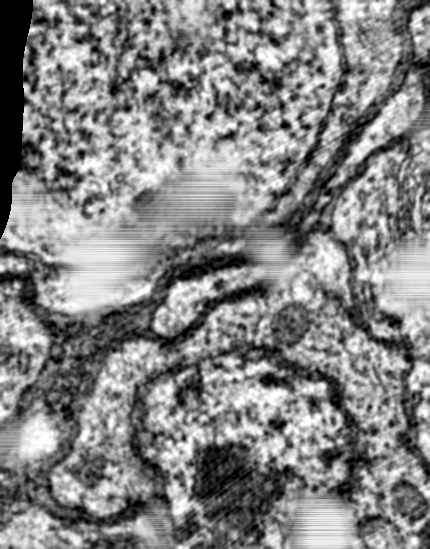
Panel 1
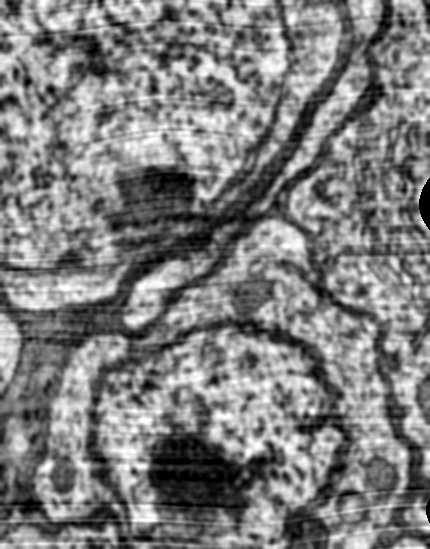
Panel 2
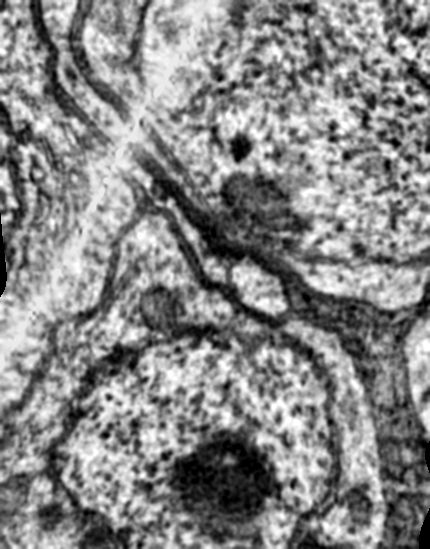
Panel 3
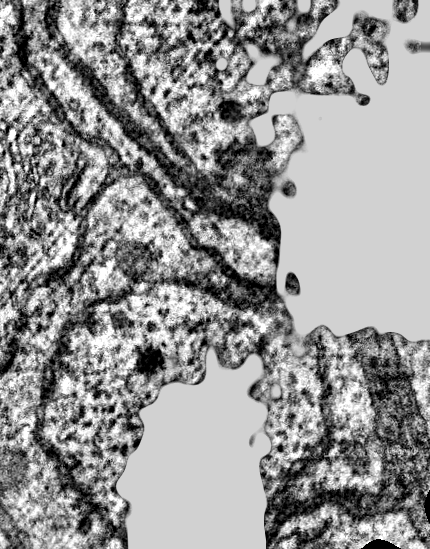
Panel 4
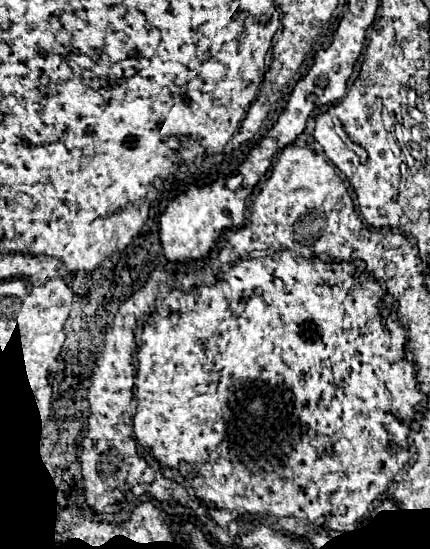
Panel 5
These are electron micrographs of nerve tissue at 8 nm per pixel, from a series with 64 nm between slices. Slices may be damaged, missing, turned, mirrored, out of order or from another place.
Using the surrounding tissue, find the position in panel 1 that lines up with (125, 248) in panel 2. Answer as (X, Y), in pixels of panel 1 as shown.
(161, 252)

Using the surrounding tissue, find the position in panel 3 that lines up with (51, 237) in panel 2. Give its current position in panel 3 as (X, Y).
(388, 223)

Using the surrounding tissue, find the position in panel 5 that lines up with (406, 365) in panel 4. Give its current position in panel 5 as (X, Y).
(48, 368)

